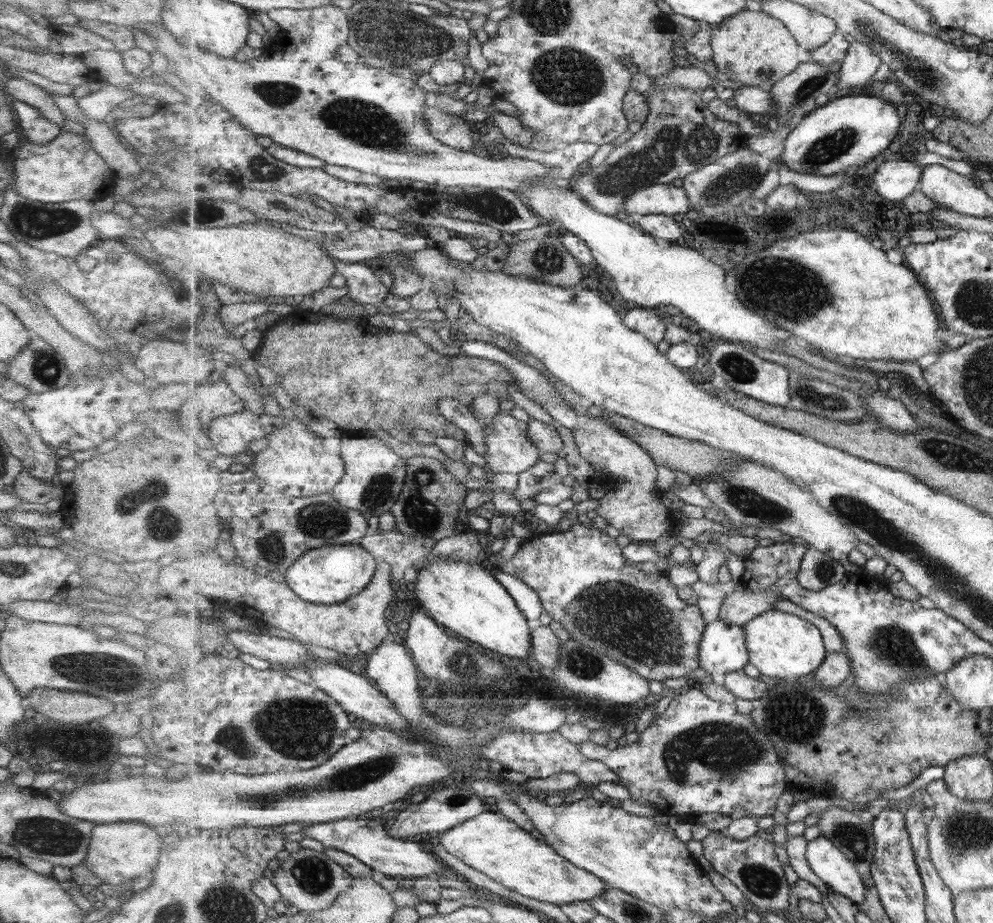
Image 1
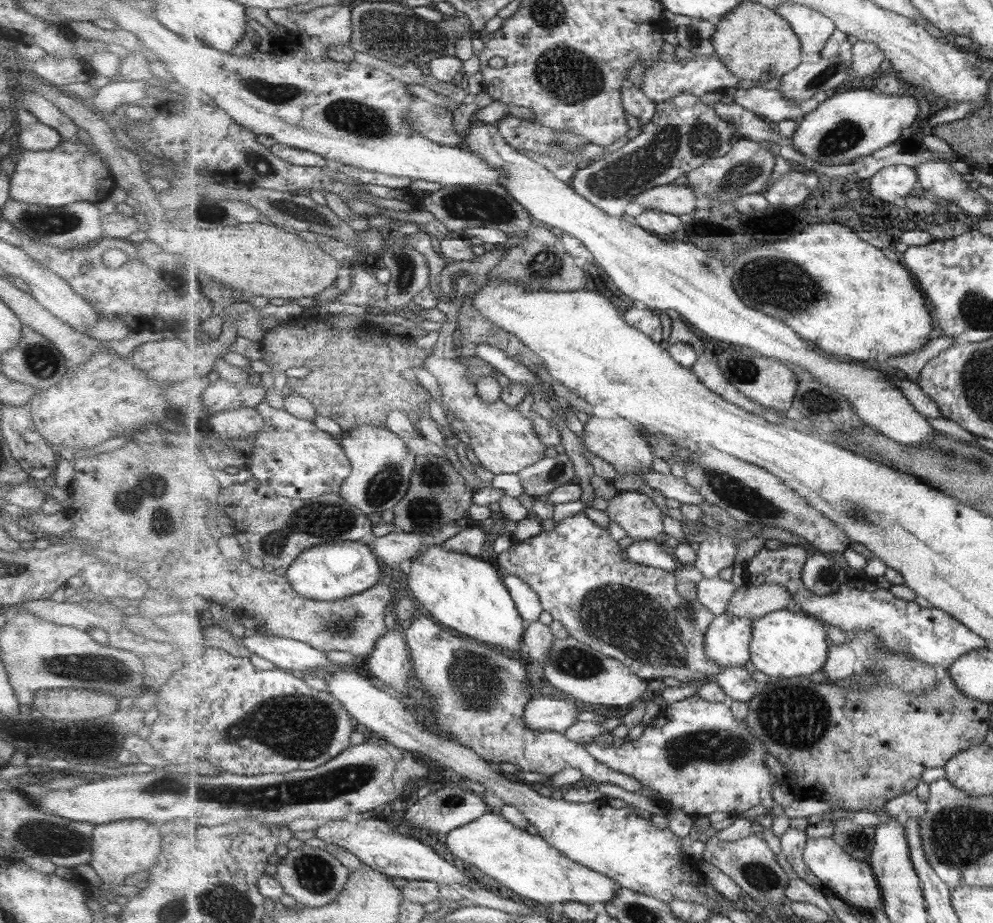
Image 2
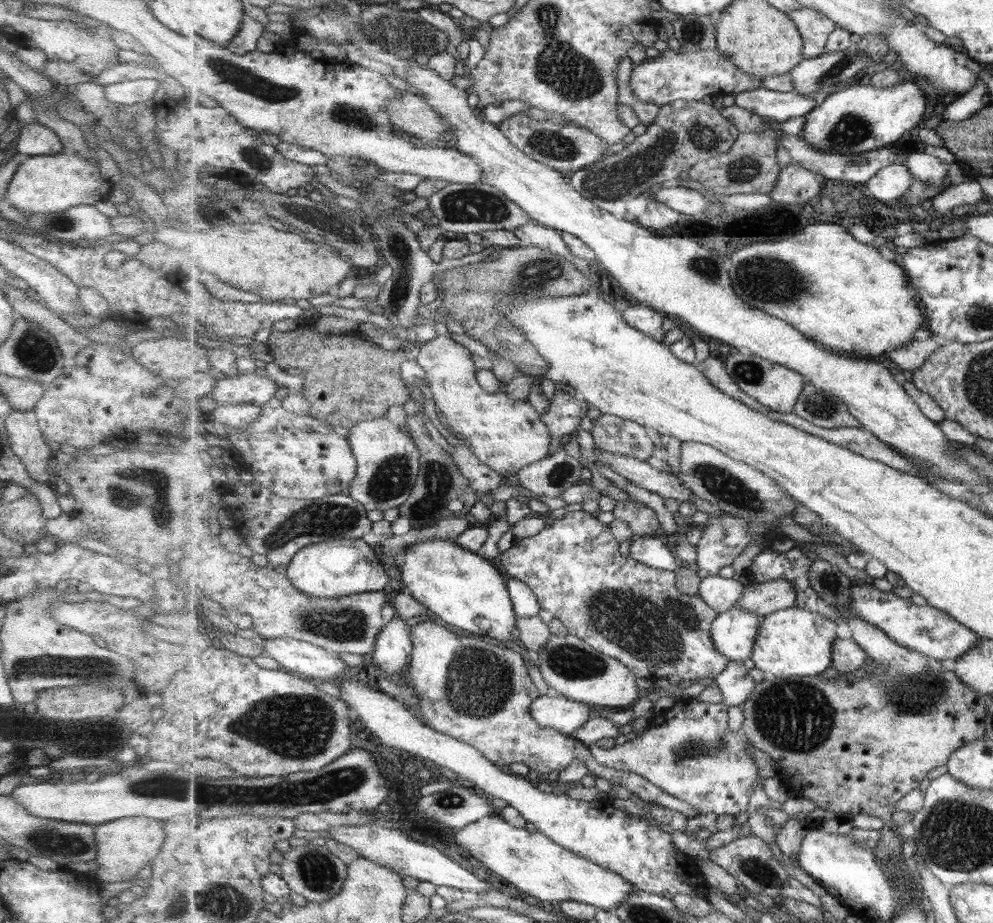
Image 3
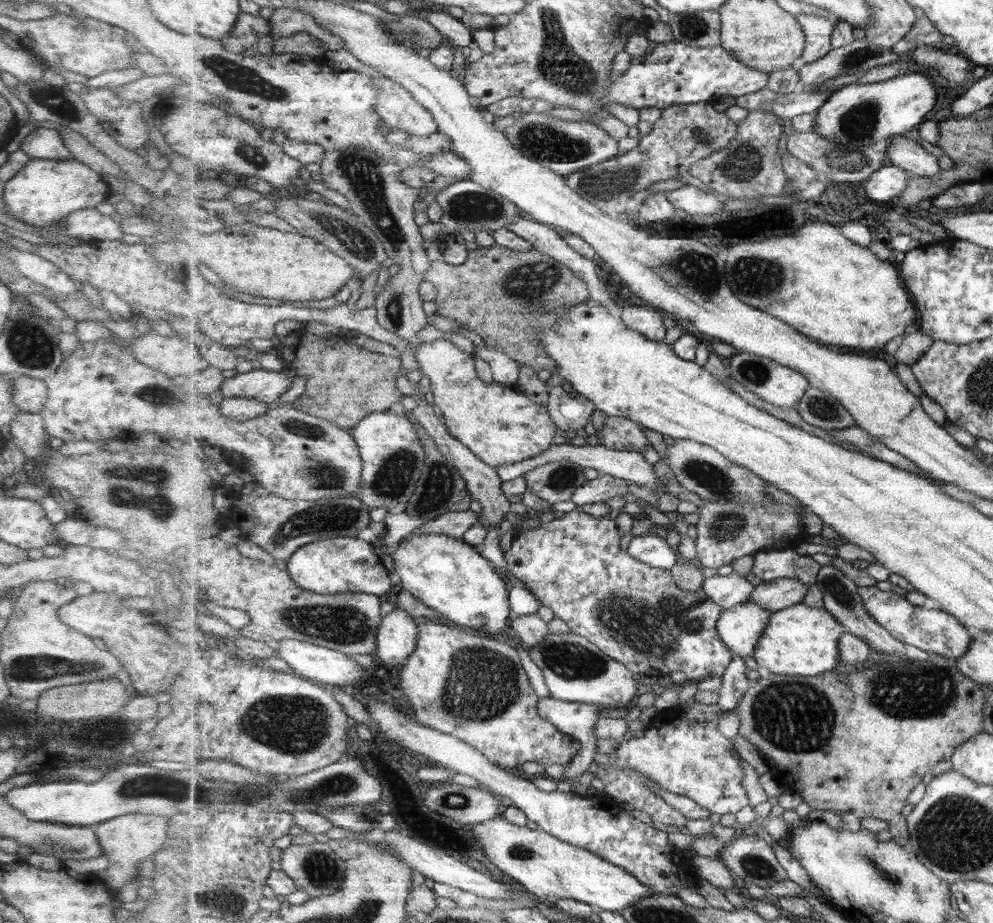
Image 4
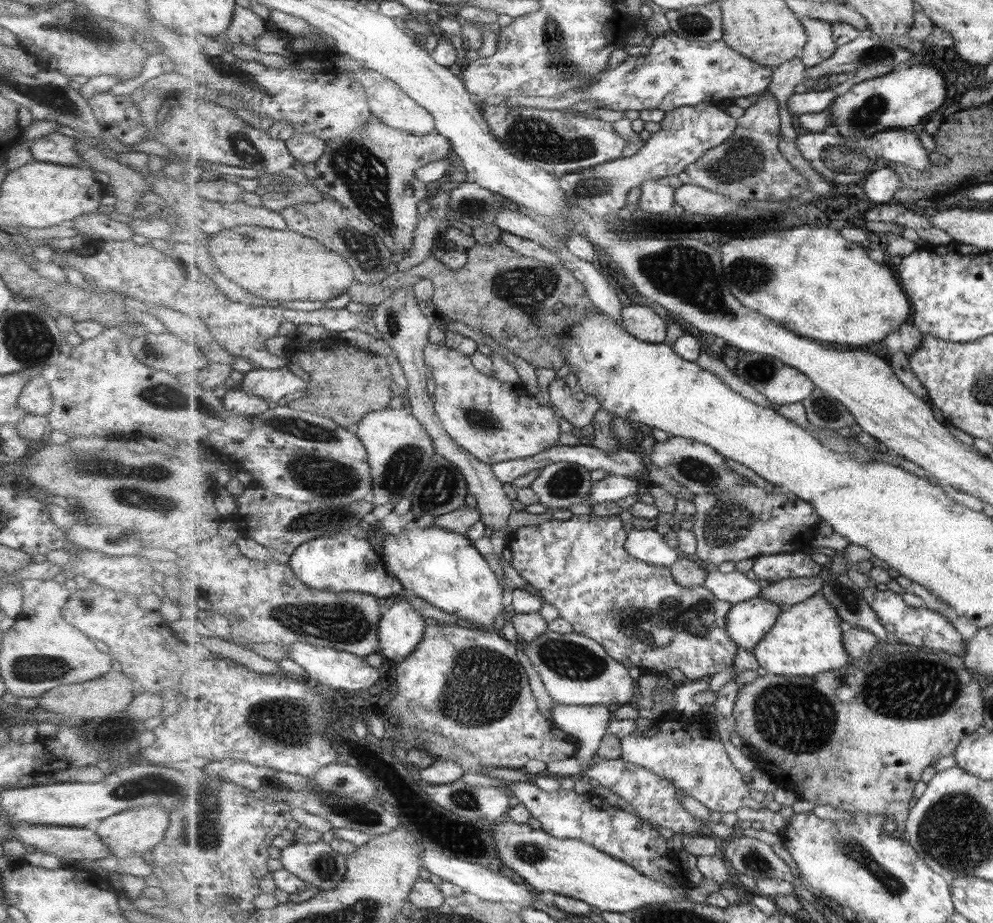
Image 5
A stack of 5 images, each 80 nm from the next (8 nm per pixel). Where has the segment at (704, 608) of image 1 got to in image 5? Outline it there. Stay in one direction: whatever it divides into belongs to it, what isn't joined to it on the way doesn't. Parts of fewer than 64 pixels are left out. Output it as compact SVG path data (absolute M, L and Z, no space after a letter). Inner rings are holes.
M720 570L709 573L704 584L719 600L733 605L747 602L760 596L762 588L756 581L749 580L745 573L735 571L725 574Z

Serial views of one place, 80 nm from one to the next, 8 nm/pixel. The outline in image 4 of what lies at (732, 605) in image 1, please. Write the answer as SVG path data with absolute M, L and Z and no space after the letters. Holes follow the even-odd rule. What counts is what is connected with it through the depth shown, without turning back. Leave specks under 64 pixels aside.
M797 579L772 580L758 584L747 601L760 604L763 608L767 608L774 613L801 603L807 591L807 585Z

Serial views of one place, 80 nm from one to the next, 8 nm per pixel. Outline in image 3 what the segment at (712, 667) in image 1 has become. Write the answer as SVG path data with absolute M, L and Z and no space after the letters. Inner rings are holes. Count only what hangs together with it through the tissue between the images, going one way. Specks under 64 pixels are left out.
M738 606L718 615L712 624L712 637L718 651L729 660L745 662L752 658L763 617Z

